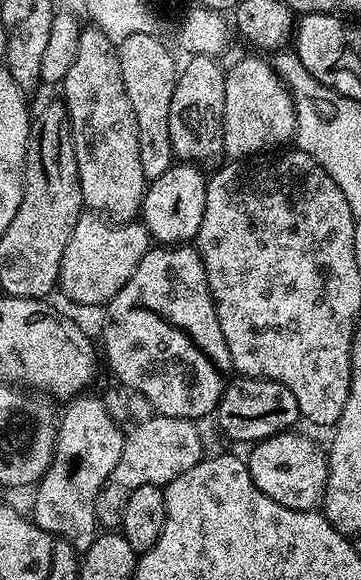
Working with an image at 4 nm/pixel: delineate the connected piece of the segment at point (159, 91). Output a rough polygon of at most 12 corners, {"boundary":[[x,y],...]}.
{"boundary":[[156,32],[117,51],[141,109],[146,182],[175,164],[169,112],[175,69]]}

